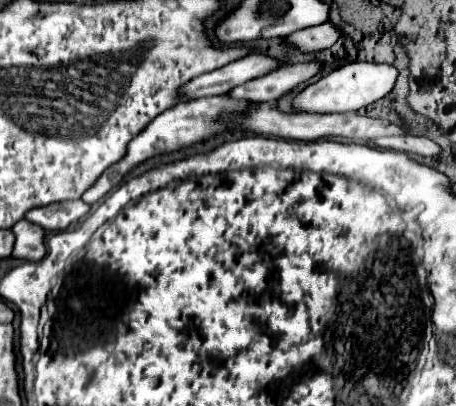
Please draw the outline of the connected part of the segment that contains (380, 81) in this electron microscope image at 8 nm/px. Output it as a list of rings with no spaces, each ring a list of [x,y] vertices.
[[[353,62],[333,70],[315,84],[309,84],[305,90],[297,94],[297,98],[293,98],[291,104],[293,110],[297,112],[353,112],[387,96],[393,90],[395,78],[397,78],[397,68],[389,64]]]

